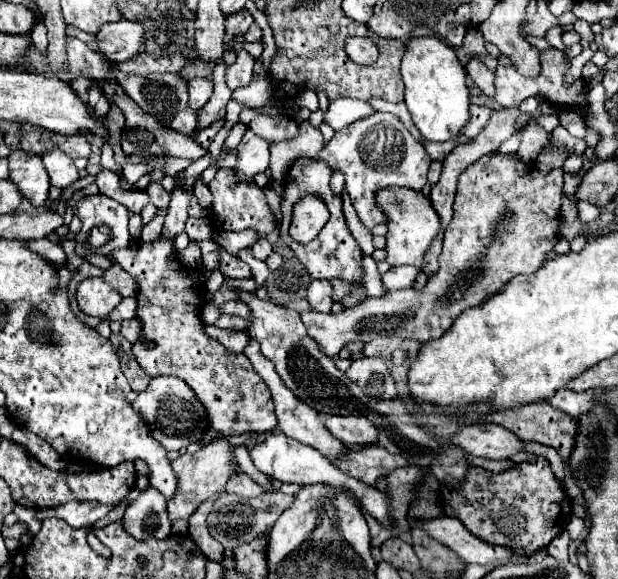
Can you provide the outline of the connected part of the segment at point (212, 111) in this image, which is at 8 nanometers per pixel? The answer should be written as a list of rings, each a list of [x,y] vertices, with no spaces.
[[[222,62],[222,64],[218,64],[216,68],[214,68],[214,74],[212,74],[212,82],[214,82],[214,94],[212,94],[212,98],[198,110],[198,128],[196,128],[196,132],[192,134],[192,136],[196,136],[200,130],[204,130],[204,128],[208,128],[210,124],[214,124],[216,120],[222,120],[224,116],[226,116],[226,104],[228,104],[228,100],[230,100],[230,96],[232,96],[232,92],[230,92],[230,88],[226,86],[226,64]]]

